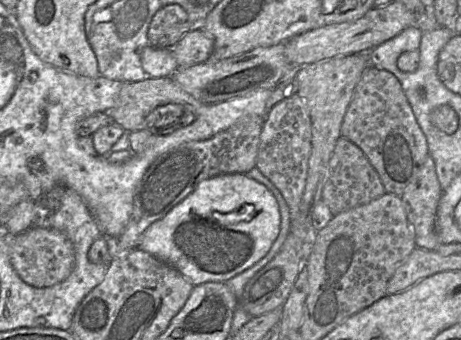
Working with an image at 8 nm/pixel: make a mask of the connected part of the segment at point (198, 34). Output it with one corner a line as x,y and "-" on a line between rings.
201,28
187,32
172,48
179,68
207,62
214,49
213,36

